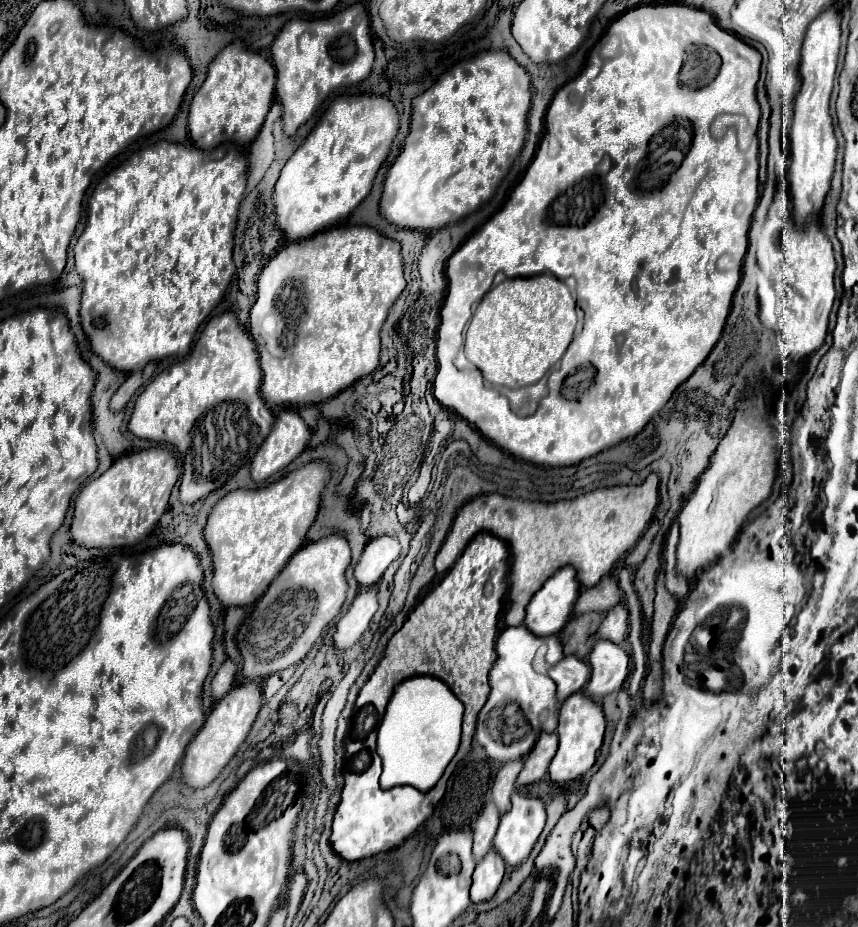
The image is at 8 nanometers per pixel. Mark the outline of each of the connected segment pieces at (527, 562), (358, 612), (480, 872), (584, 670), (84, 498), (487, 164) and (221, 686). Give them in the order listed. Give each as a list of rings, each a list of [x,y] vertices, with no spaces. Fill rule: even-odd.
[[[650,474],[640,486],[598,488],[574,500],[560,500],[552,504],[506,498],[502,494],[480,494],[458,512],[450,534],[436,556],[436,572],[438,576],[446,574],[480,532],[488,532],[504,540],[504,544],[510,546],[512,562],[508,592],[510,606],[504,622],[508,626],[520,626],[526,614],[524,608],[536,588],[540,588],[554,572],[570,564],[576,570],[578,582],[584,588],[592,588],[610,572],[614,562],[636,546],[658,506],[658,484],[658,474]]]
[[[362,588],[354,598],[350,610],[336,624],[336,632],[334,632],[336,652],[344,652],[360,642],[376,610],[378,610],[376,588]]]
[[[496,850],[488,852],[488,856],[484,856],[484,860],[478,862],[474,876],[472,876],[474,878],[472,888],[470,888],[472,902],[492,900],[492,896],[498,892],[498,888],[502,884],[504,870],[506,870],[506,864],[504,864],[502,856]]]
[[[564,656],[558,664],[554,664],[550,668],[548,676],[558,686],[558,692],[556,692],[558,702],[564,702],[570,694],[584,688],[584,684],[588,682],[588,676],[590,676],[590,668],[584,660],[580,660],[576,656]]]
[[[148,448],[142,452],[130,452],[120,456],[100,478],[86,484],[78,494],[74,520],[70,524],[72,542],[84,548],[118,548],[118,546],[130,546],[142,542],[154,530],[160,516],[166,512],[168,498],[178,476],[180,470],[176,458],[164,448]]]
[[[504,50],[483,51],[444,72],[438,82],[412,100],[410,132],[384,180],[384,192],[380,198],[382,218],[400,228],[438,230],[474,212],[494,194],[500,180],[508,174],[512,162],[520,154],[526,140],[530,100],[530,74]]]
[[[226,660],[216,672],[216,676],[212,678],[212,698],[214,700],[220,700],[222,696],[230,692],[230,688],[234,686],[234,674],[236,674],[236,664],[232,660]]]

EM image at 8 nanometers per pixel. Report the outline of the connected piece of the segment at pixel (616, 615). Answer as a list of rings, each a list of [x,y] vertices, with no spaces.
[[[616,604],[606,612],[596,636],[612,640],[616,644],[620,644],[628,636],[628,610],[624,604]]]

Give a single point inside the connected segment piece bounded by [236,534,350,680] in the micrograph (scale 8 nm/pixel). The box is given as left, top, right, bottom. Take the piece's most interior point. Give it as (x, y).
(309, 592)

